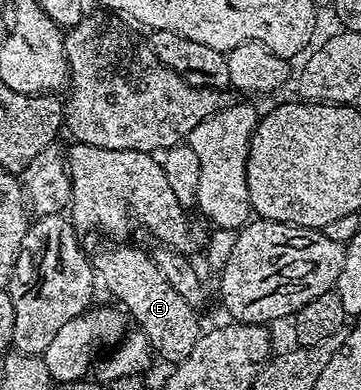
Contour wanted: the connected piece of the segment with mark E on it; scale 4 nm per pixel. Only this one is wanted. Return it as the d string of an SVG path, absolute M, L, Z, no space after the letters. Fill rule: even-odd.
M112 243L110 244L112 246L104 247L96 255L93 254L92 264L95 274L99 277L101 284L103 281L105 287L120 301L118 303L127 311L127 314L132 319L134 317L138 323L137 328L145 335L151 350L168 361L168 364L178 364L191 354L192 347L202 334L202 327L199 327L196 317L197 310L188 305L186 300L172 288L147 250L144 252L138 247L126 244L130 243Z

